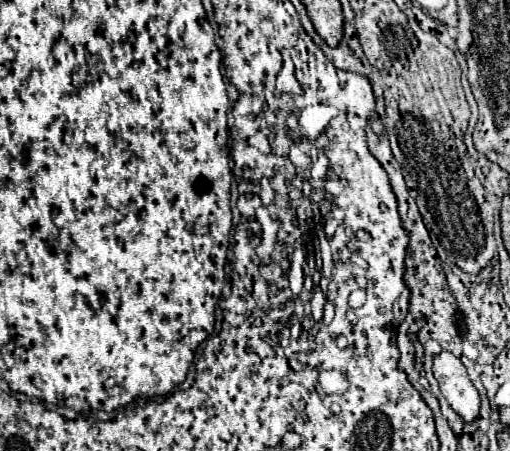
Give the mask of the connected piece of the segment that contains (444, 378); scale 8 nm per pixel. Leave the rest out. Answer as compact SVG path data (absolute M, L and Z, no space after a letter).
M441 351L433 359L433 373L439 381L443 397L449 401L451 409L465 421L471 423L479 415L479 393L471 383L465 365L449 351Z

